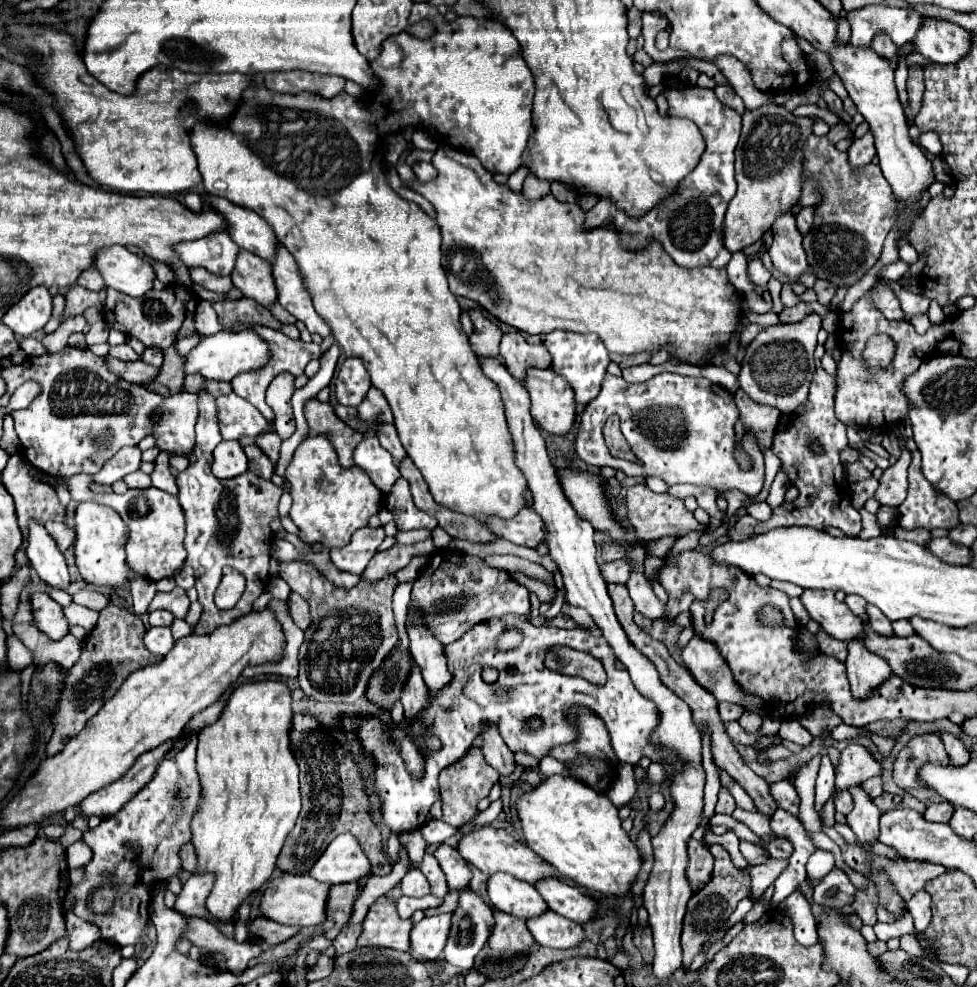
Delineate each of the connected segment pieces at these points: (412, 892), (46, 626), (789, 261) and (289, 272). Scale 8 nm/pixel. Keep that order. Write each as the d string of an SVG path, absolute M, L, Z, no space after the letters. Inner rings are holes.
M418 868L406 872L406 876L402 878L400 886L402 886L402 894L406 894L406 896L420 898L420 896L430 894L430 884L428 884L426 876Z
M32 592L30 594L32 616L38 630L42 630L48 638L60 640L68 634L68 622L62 612L62 606L54 602L46 592Z
M782 212L772 224L772 264L776 270L794 278L806 272L810 266L806 262L806 252L802 250L802 234L796 230L796 220L792 212Z
M278 244L276 262L272 264L272 270L274 270L276 288L278 288L278 302L282 304L282 308L286 308L292 316L296 316L296 320L304 322L312 334L318 332L322 338L330 336L332 330L316 312L312 304L312 296L306 290L304 280L300 276L296 260L282 244Z

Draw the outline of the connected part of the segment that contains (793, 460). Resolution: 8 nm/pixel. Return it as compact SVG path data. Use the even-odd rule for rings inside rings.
M818 368L814 372L814 380L810 384L810 396L798 412L794 412L788 428L784 432L778 432L774 436L772 450L782 460L782 470L790 478L790 482L800 490L800 496L790 502L782 504L772 510L770 520L760 522L752 518L750 514L742 516L730 530L728 536L732 540L746 540L750 536L758 536L762 532L768 532L772 528L780 526L810 526L818 530L826 530L830 526L844 530L844 522L856 522L858 520L858 532L860 532L860 514L852 508L850 498L846 496L846 476L844 466L840 462L840 452L848 446L846 438L846 426L836 418L834 414L834 396L836 396L836 378L824 372L824 368ZM810 442L818 442L822 452L814 452L810 448Z

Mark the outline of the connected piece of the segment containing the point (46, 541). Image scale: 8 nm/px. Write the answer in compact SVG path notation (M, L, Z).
M34 520L30 522L26 556L42 582L60 590L66 590L70 586L72 580L70 580L64 556L60 554L54 538L46 532L46 528Z

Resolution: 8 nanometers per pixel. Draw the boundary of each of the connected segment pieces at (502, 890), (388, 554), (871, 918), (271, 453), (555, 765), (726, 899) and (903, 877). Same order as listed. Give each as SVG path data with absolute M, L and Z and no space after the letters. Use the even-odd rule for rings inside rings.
M502 872L494 874L488 880L488 896L496 910L508 912L524 920L528 920L530 916L540 916L548 908L548 904L542 900L532 884L526 884Z
M424 540L412 546L402 546L402 544L394 544L392 548L384 550L384 552L376 552L374 558L370 560L368 568L364 570L362 578L368 582L376 582L384 576L396 574L398 570L402 570L416 554L434 554L434 544L432 540Z
M868 882L868 890L856 894L856 900L854 900L852 908L862 918L864 924L874 926L876 924L876 912L874 912L876 906L878 906L878 894L876 894L874 886Z
M270 432L270 434L260 436L260 438L256 440L256 444L264 450L264 454L266 454L274 464L278 462L278 454L280 454L280 444L282 444L282 440L278 438L276 432Z
M544 756L538 766L540 766L540 772L542 772L544 776L550 776L550 774L564 774L564 776L568 776L566 766L560 764L558 760L554 760L552 756Z
M712 844L710 852L714 856L714 872L712 872L712 880L702 888L702 892L694 894L688 902L688 912L684 916L684 930L682 930L682 950L684 950L684 966L690 966L692 958L702 950L704 942L720 930L720 926L724 926L724 922L728 920L728 916L736 910L736 904L750 892L750 868L746 868L744 872L736 870L732 866L732 860L728 856L728 852L718 846Z
M870 854L870 868L874 868L874 866L876 866L876 872L886 868L890 880L898 888L904 902L908 902L914 896L914 892L922 890L928 880L946 872L944 866L930 864L930 862L924 864L924 862L918 862L918 860L904 860L904 858L886 860L882 856Z

